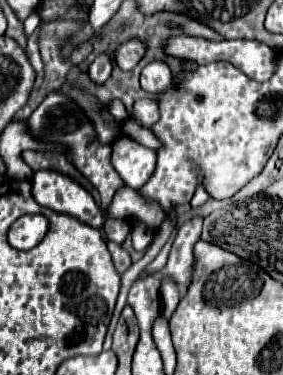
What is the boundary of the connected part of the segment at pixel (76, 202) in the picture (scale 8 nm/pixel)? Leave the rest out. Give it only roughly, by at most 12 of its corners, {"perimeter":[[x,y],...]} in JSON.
{"perimeter":[[57,171],[33,175],[33,197],[55,213],[103,227],[79,183]]}

